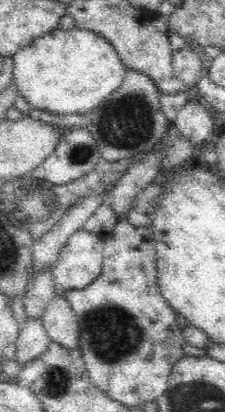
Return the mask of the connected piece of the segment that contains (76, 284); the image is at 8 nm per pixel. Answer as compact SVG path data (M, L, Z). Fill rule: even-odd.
M86 230L73 233L51 266L55 285L60 291L84 289L100 274L103 267L104 242Z

